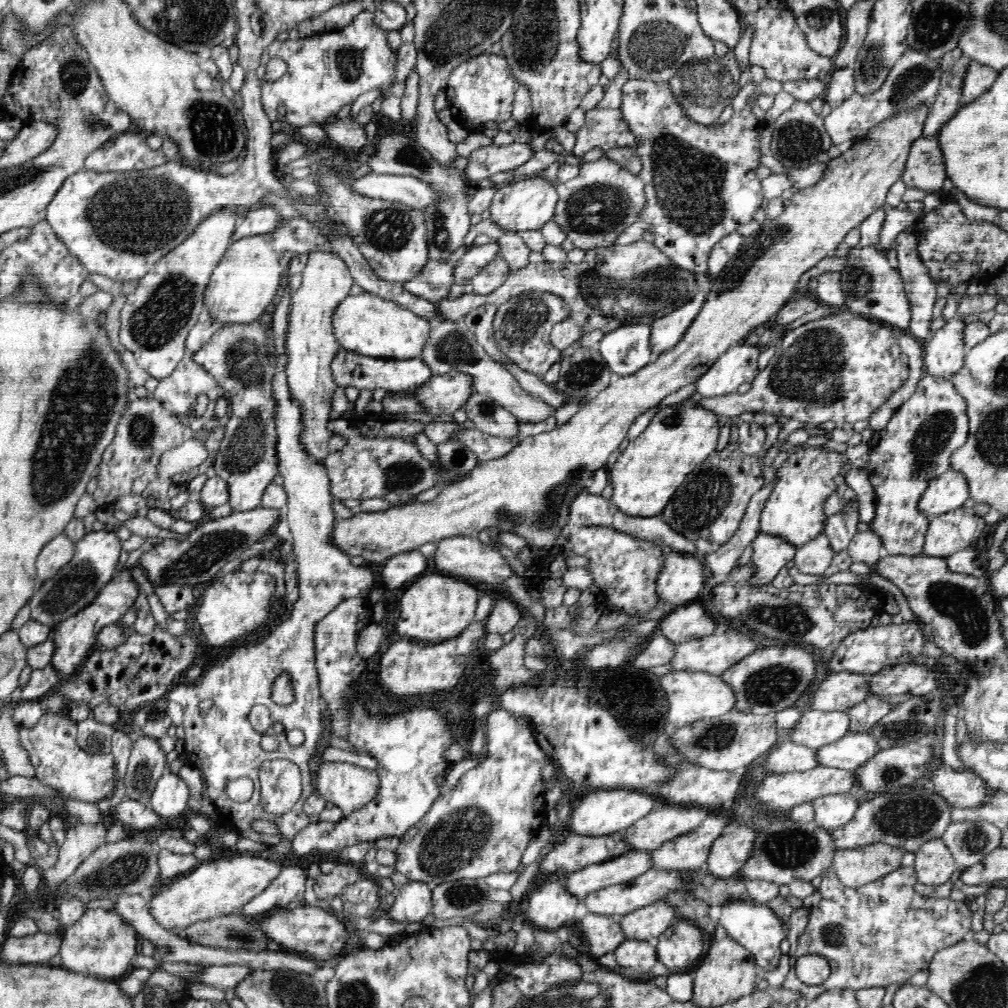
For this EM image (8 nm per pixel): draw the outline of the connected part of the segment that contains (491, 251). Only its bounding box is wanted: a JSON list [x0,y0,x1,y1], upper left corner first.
[453,239,500,286]

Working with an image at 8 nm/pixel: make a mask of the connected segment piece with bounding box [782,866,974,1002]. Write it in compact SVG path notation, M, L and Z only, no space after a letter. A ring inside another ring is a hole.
M901 866L881 879L875 880L860 888L848 888L836 876L833 870L826 871L817 881L822 899L816 907L810 908L808 923L804 932L798 937L796 952L789 956L790 972L782 984L793 992L798 992L808 1002L819 996L819 991L834 989L851 989L856 992L862 988L888 987L889 985L905 985L920 970L929 968L933 956L943 948L952 946L969 937L972 933L972 915L974 907L965 901L954 901L949 898L925 899L914 891L916 871L913 866ZM818 955L827 958L831 974L818 989L800 983L795 972L795 963L800 956Z

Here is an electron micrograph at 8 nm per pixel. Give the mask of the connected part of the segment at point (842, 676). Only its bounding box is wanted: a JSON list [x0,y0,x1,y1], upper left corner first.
[811,671,869,712]

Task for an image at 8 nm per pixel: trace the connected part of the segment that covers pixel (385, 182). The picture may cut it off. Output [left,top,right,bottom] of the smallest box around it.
[350,172,438,209]

